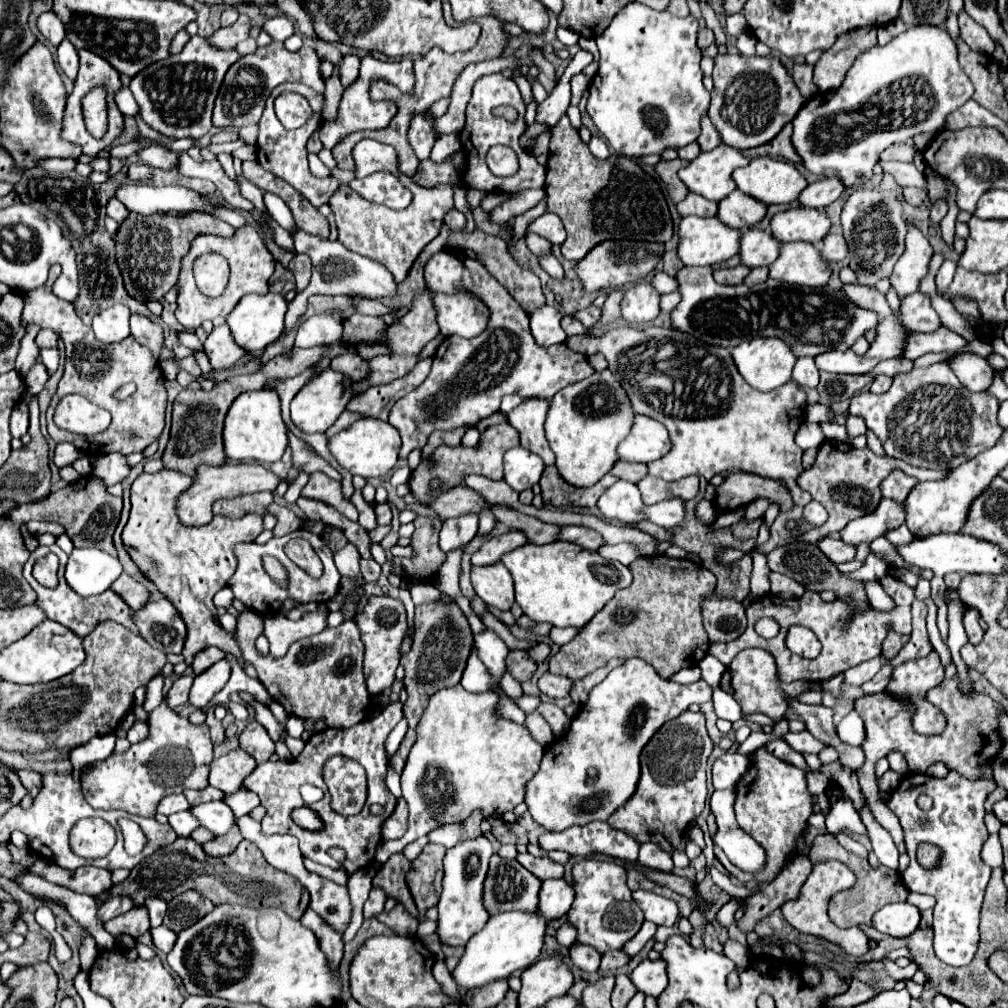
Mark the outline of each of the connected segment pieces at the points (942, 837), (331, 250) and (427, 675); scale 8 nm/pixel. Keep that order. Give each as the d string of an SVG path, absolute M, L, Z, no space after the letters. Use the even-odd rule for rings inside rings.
M987 764L987 776L983 780L967 780L957 772L949 772L945 778L933 778L927 774L907 774L899 788L891 794L887 806L903 824L907 854L911 858L907 870L903 872L903 884L911 892L931 894L937 898L935 906L935 954L949 966L967 966L979 944L979 910L983 904L983 894L991 876L991 868L981 860L981 846L989 832L985 828L985 798L995 790L993 770ZM927 794L933 798L931 810L923 812L917 806L917 798ZM927 822L927 824L921 824ZM919 842L937 844L943 850L941 866L935 870L925 870L915 858Z
M297 228L291 236L293 236L295 250L307 254L313 262L311 282L297 296L297 298L303 298L303 302L307 302L307 296L311 294L345 294L345 296L363 296L363 298L385 298L395 294L397 284L393 276L387 272L387 268L383 268L379 262L373 262L361 254L347 250L339 240L333 242L329 238L319 238L303 232L301 228Z
M431 602L431 604L421 604L415 608L413 646L401 658L401 666L405 668L403 682L405 682L405 690L409 694L405 710L403 710L403 714L409 722L409 732L389 762L397 774L403 772L407 754L415 742L415 726L423 714L423 708L427 706L429 696L441 688L459 684L471 650L473 650L473 632L471 632L471 626L467 622L467 616L461 612L461 608L455 602L451 602L451 604Z

